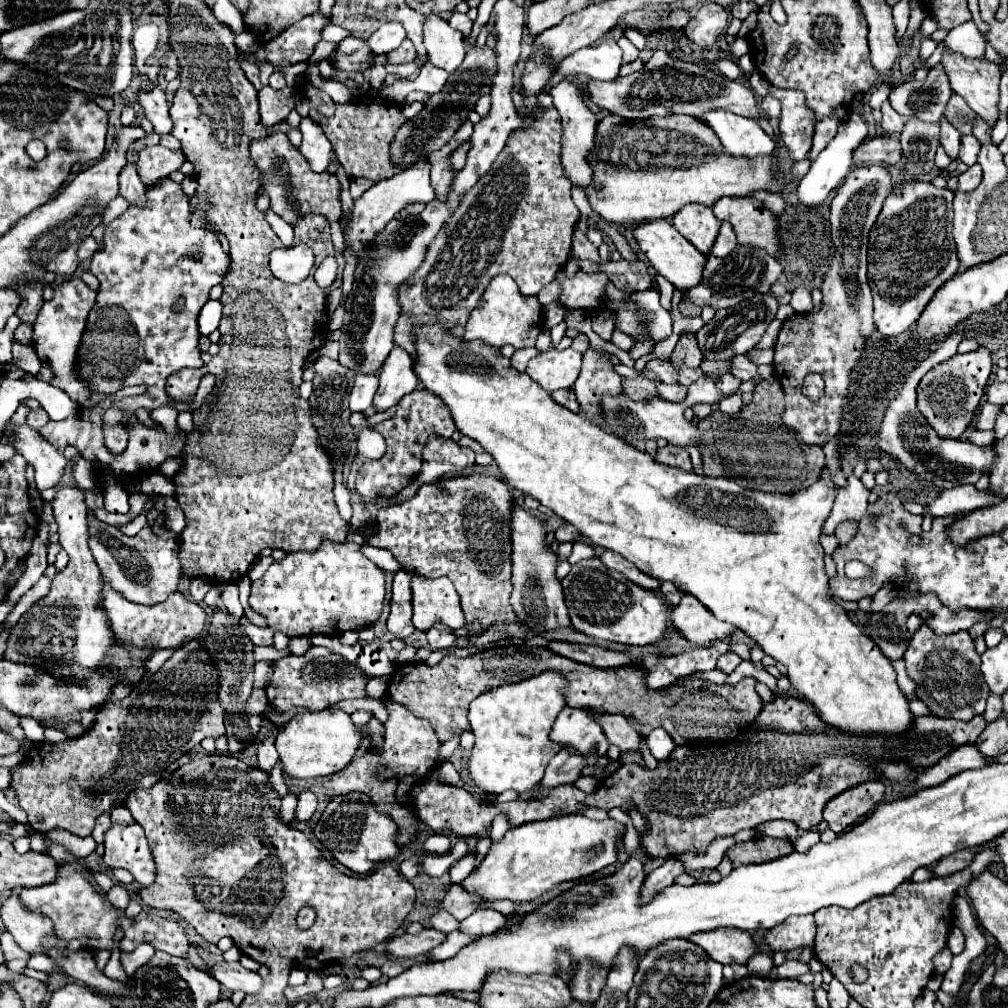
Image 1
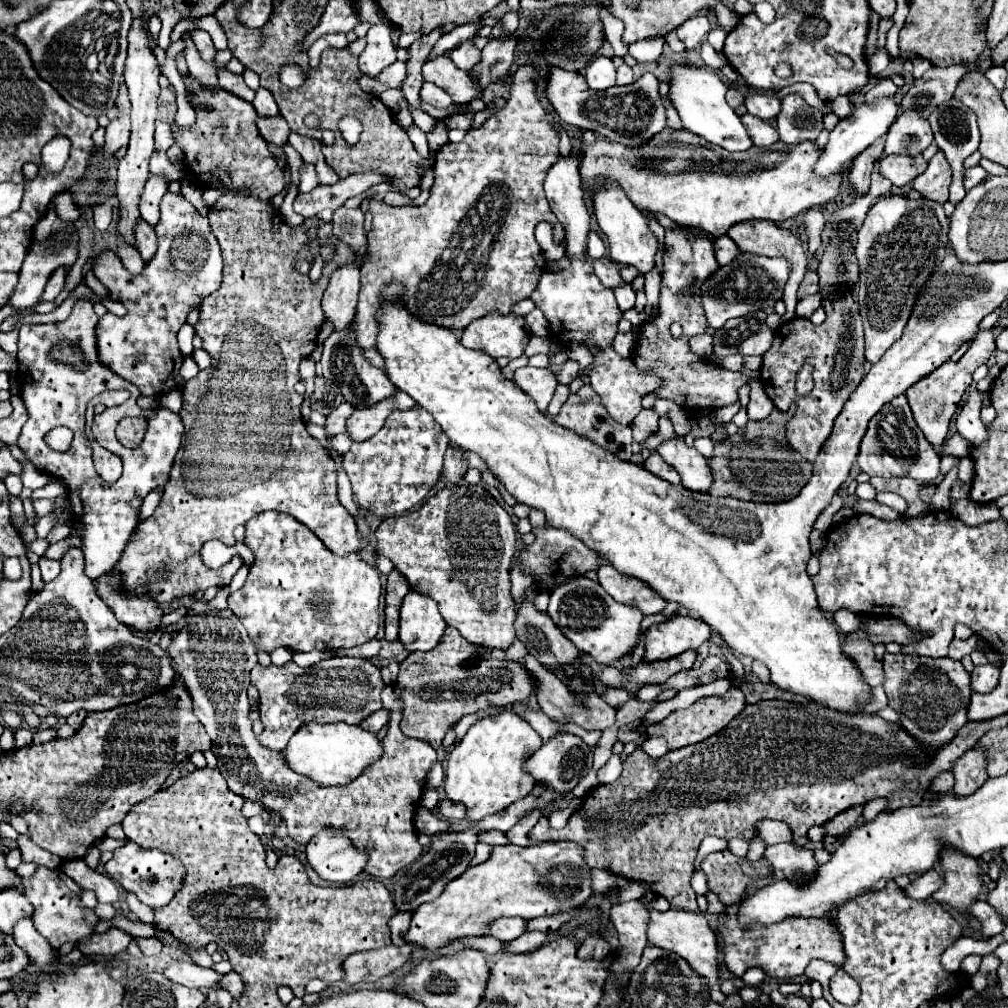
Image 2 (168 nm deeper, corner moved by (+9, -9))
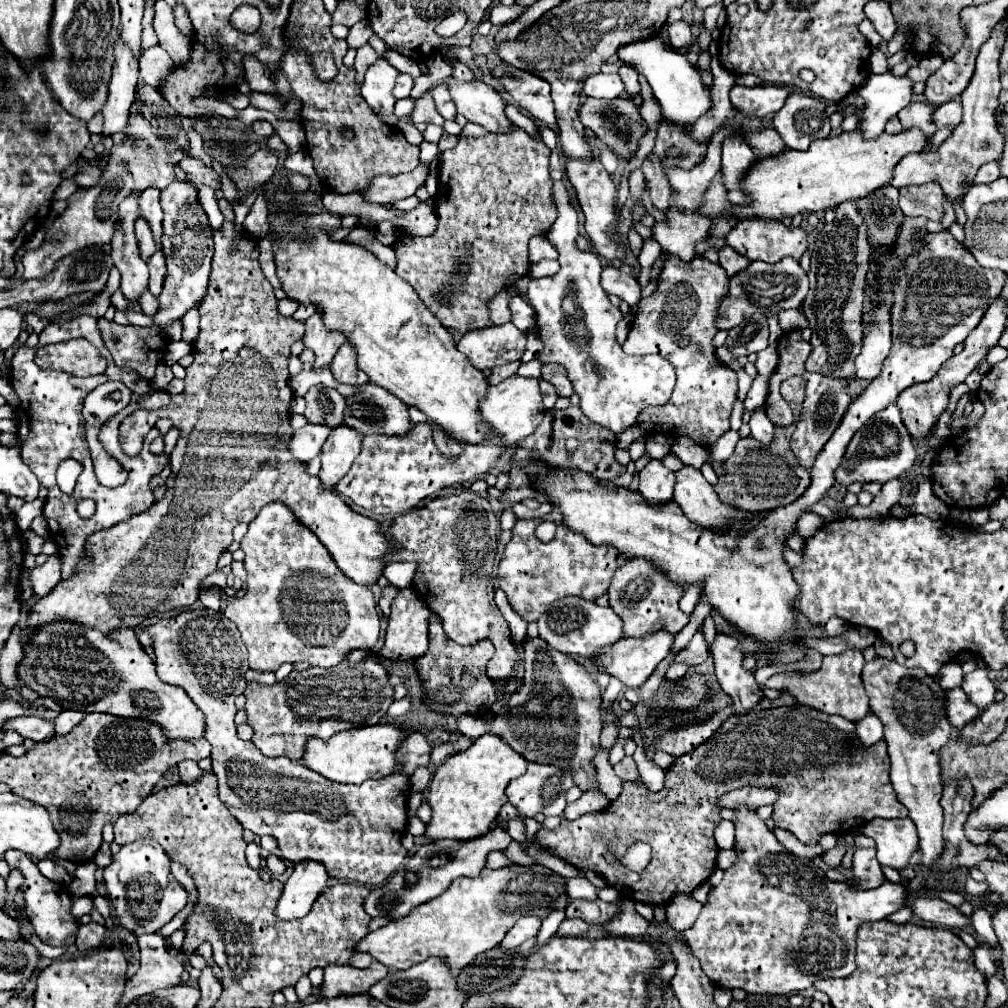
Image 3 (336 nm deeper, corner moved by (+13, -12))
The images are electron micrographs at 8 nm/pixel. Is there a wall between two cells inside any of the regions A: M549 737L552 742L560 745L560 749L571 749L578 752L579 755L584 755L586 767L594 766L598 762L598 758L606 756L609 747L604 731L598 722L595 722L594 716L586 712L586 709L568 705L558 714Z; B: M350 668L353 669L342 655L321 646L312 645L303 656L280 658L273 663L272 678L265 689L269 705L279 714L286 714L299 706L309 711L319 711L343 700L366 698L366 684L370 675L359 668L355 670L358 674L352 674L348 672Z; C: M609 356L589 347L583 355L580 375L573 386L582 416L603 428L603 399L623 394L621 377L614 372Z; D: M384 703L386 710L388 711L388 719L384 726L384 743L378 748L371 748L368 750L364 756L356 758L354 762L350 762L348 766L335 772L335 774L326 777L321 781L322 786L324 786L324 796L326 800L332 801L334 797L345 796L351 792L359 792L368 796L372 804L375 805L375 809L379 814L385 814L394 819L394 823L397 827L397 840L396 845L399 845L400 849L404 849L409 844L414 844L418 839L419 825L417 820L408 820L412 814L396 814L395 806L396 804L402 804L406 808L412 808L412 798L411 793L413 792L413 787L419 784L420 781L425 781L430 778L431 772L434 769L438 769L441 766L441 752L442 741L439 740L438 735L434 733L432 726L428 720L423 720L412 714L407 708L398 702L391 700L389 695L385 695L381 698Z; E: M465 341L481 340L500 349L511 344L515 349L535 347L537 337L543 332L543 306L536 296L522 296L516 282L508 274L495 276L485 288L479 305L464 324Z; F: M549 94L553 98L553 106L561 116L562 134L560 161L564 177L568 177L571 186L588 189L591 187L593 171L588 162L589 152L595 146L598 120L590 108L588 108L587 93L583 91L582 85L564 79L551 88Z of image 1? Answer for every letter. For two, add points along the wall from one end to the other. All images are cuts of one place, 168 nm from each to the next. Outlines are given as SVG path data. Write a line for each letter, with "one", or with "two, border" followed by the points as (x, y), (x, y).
A: one
B: one
C: one
D: one
E: one
F: one

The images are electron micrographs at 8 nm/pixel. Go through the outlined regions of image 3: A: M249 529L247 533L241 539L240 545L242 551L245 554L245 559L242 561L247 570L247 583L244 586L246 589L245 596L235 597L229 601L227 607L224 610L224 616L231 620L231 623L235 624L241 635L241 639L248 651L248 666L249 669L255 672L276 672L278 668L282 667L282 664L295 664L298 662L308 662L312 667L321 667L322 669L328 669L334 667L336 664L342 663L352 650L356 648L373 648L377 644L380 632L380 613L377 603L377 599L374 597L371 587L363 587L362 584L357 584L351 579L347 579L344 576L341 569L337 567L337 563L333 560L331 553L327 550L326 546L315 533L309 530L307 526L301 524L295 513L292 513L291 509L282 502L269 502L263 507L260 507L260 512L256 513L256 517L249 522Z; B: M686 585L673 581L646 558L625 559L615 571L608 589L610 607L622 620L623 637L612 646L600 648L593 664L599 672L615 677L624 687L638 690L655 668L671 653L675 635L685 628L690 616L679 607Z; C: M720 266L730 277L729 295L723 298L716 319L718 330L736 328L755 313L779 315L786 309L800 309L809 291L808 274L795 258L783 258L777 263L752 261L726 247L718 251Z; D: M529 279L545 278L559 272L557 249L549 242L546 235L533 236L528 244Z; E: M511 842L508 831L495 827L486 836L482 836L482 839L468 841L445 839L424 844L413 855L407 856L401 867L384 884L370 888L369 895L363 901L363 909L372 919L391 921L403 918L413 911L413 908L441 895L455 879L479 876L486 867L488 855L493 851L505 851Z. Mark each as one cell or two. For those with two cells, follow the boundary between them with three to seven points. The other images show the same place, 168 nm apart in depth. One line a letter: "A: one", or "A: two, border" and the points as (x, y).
A: one
B: two, border (674, 635), (660, 630), (640, 638), (623, 637)
C: two, border (752, 261), (737, 274), (730, 277)
D: two, border (557, 259), (543, 258), (530, 263)
E: one

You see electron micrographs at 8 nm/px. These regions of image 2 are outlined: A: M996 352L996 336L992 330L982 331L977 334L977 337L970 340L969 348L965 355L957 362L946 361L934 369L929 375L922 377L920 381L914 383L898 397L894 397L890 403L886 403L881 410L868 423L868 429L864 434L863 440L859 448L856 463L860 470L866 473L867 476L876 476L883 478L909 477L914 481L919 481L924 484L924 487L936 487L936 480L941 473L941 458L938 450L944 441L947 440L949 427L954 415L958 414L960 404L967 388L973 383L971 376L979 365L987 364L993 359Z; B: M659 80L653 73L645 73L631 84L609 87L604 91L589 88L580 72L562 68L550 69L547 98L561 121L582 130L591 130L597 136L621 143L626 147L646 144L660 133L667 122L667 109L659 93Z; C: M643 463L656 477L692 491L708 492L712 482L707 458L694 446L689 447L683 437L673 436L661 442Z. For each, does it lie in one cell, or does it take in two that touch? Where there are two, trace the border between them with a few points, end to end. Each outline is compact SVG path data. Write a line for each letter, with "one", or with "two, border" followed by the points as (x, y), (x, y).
A: two, border (904, 394), (918, 429), (937, 450)
B: one
C: two, border (655, 451), (673, 467), (680, 477), (680, 484)

